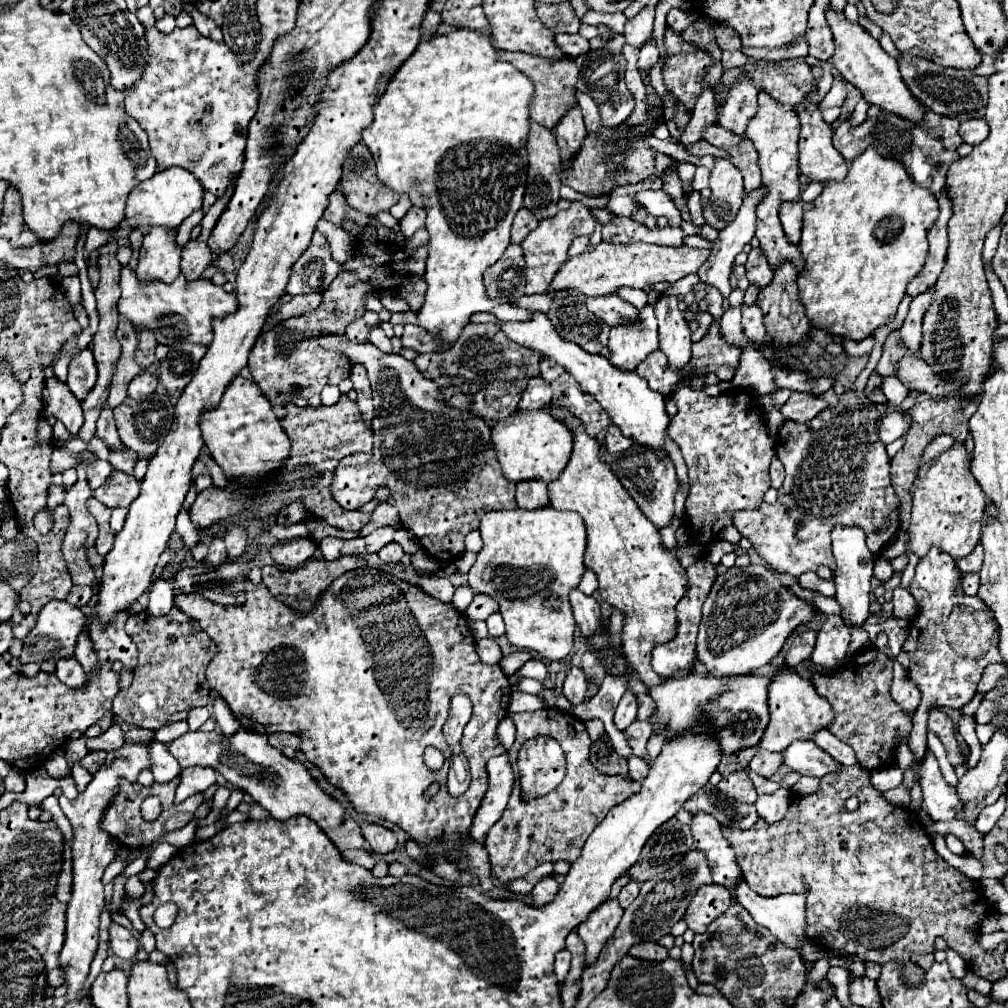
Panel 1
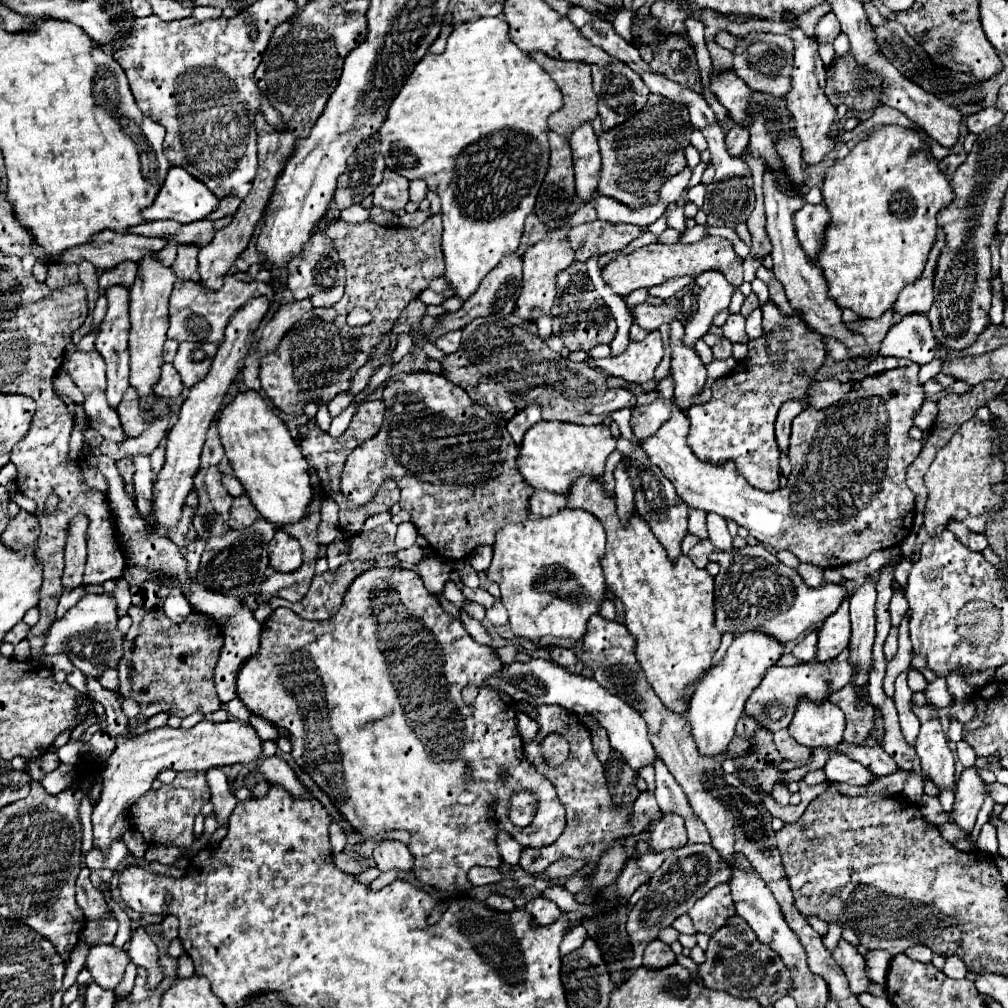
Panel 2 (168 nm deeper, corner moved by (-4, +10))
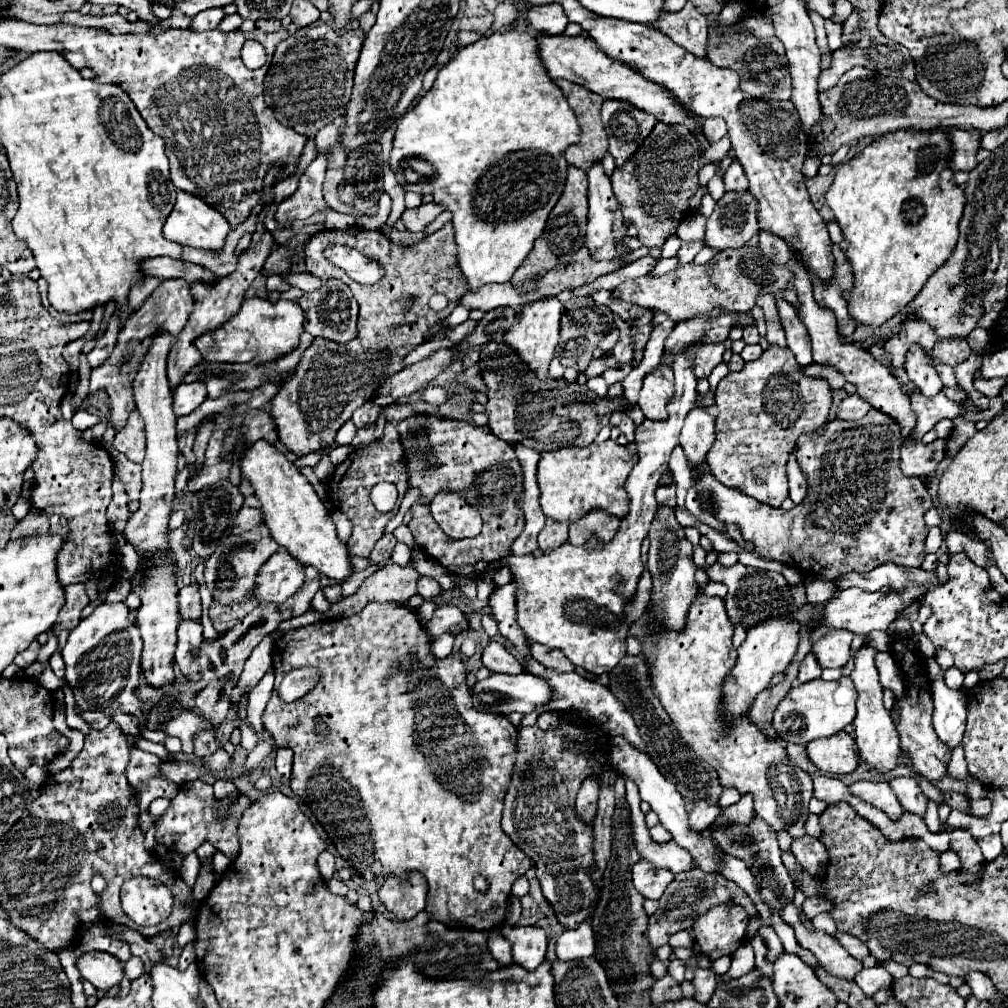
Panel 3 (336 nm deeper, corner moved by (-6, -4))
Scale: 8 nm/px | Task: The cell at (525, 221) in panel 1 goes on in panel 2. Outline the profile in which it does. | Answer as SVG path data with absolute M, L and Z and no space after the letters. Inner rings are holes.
M536 214L528 216L528 220L526 220L526 224L524 224L524 236L522 236L522 240L520 240L520 248L516 250L516 254L524 256L526 248L530 248L532 244L540 242L544 236L546 236L546 228L544 228L544 224L538 220L538 216L536 216Z

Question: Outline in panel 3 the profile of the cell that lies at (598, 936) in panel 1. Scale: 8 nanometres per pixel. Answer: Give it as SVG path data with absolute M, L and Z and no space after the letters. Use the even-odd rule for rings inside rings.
M640 860L638 864L634 864L632 868L632 882L634 888L650 900L660 900L660 896L664 894L666 886L672 882L674 874L670 870L662 870L662 868L654 868L650 862Z

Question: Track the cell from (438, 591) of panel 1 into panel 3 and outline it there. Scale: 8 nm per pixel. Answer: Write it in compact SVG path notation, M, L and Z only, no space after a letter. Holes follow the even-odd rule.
M488 642L482 648L482 662L492 672L502 672L502 674L520 674L520 672L524 672L524 666L498 642Z

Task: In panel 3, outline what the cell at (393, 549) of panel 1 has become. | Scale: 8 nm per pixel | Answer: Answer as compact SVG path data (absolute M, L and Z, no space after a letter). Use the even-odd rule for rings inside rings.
M420 576L418 578L418 594L422 598L434 598L434 596L440 594L440 590L442 588L434 578L430 578L430 576Z

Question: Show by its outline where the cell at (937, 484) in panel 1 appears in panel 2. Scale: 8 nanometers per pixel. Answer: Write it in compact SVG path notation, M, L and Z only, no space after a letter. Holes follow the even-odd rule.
M970 418L968 422L964 422L964 426L952 436L952 440L936 454L936 460L932 462L932 466L928 468L924 482L928 486L928 502L926 502L926 510L924 510L924 526L926 532L930 536L940 534L946 530L946 524L950 520L958 520L964 522L972 532L984 532L986 530L986 520L994 510L1000 510L1004 504L1004 472L1006 472L1006 464L1000 456L1000 452L996 450L994 442L996 442L998 432L994 430L992 424L984 424L978 418Z

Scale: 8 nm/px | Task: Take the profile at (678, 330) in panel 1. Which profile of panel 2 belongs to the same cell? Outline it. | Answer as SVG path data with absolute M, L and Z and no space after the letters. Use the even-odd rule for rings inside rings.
M676 320L670 324L670 350L672 350L672 376L676 380L676 406L686 412L694 406L694 396L700 394L706 386L706 368L700 362L694 348L684 348L680 344L682 322Z

